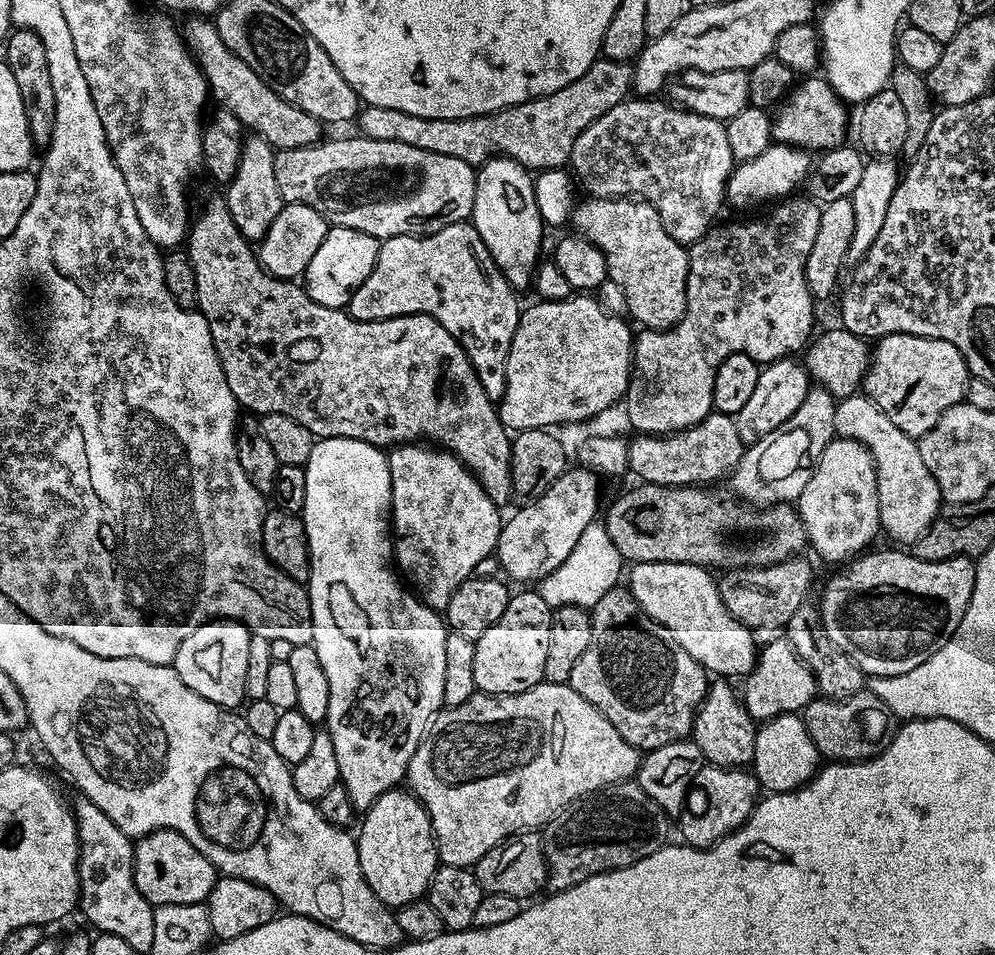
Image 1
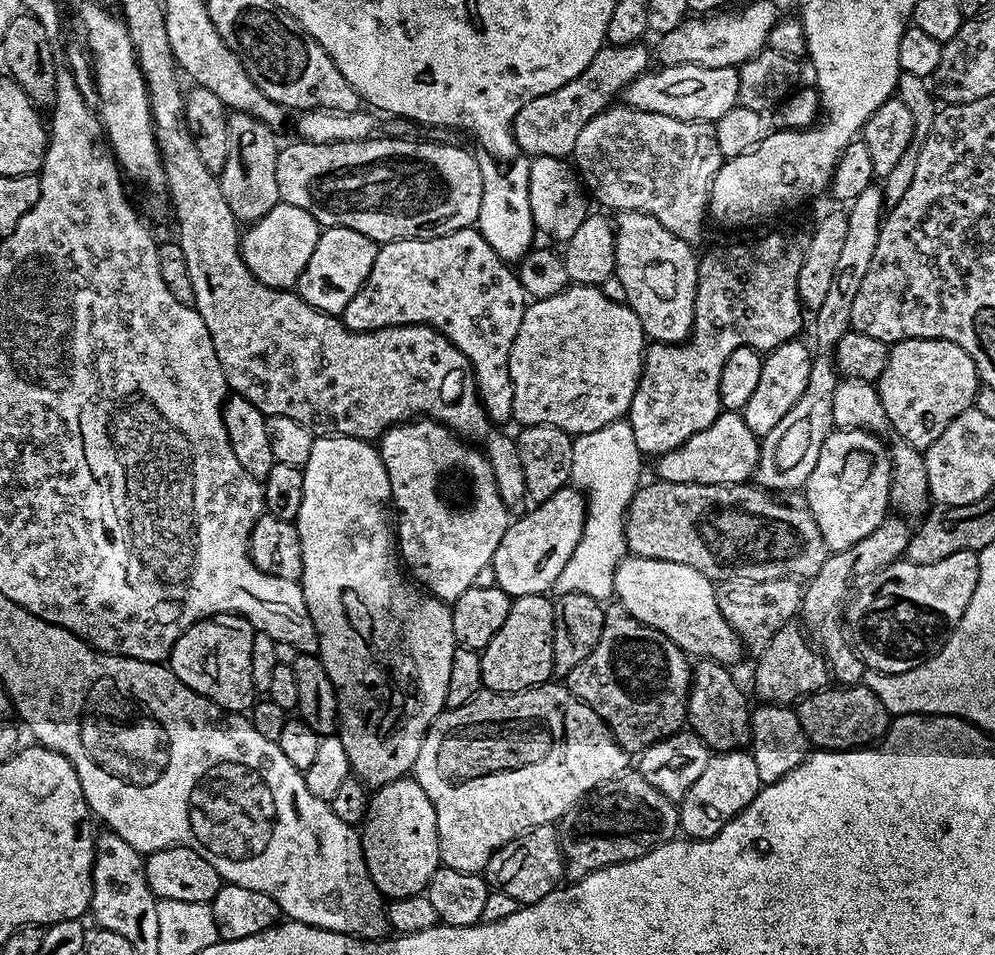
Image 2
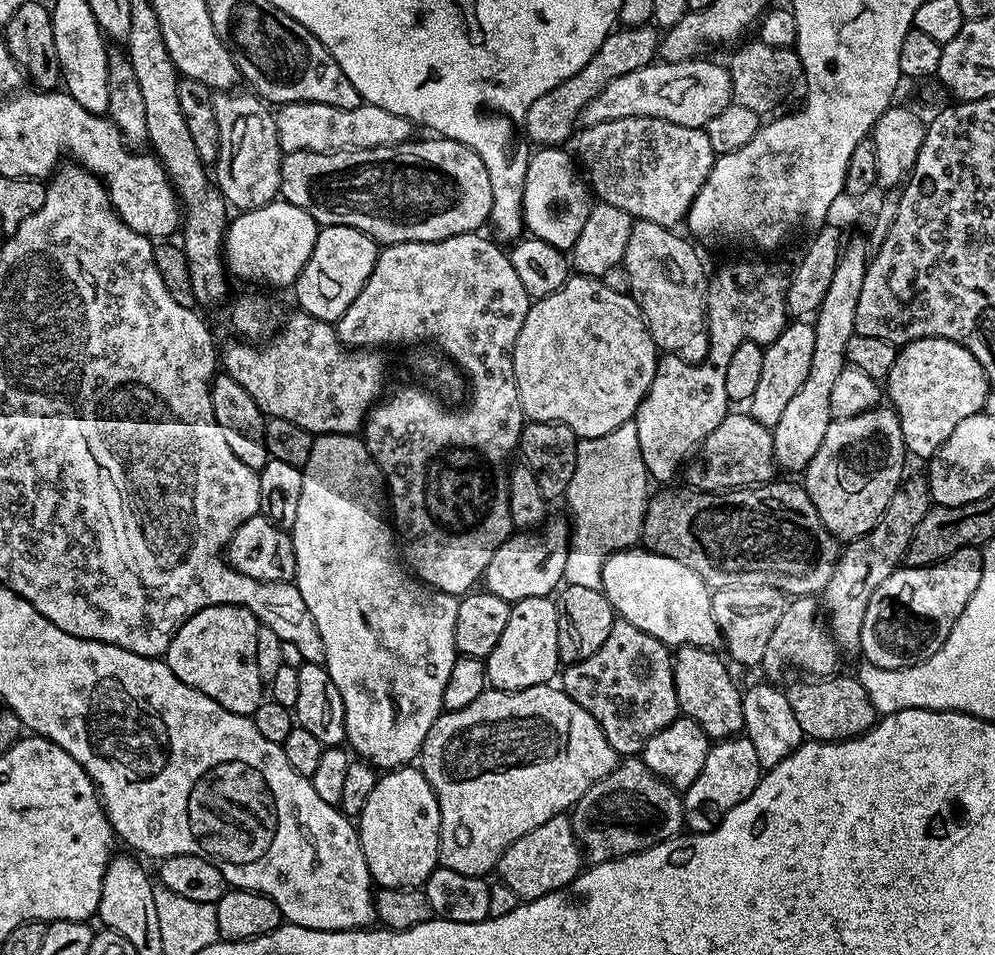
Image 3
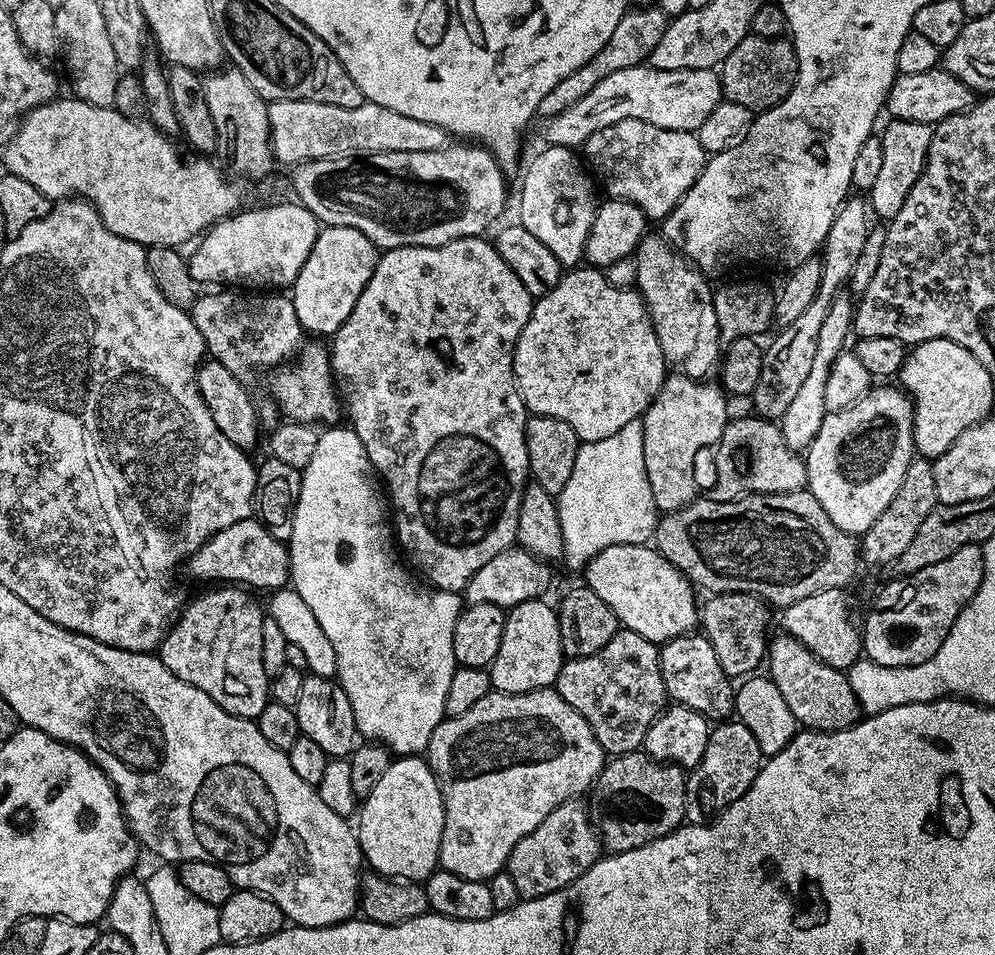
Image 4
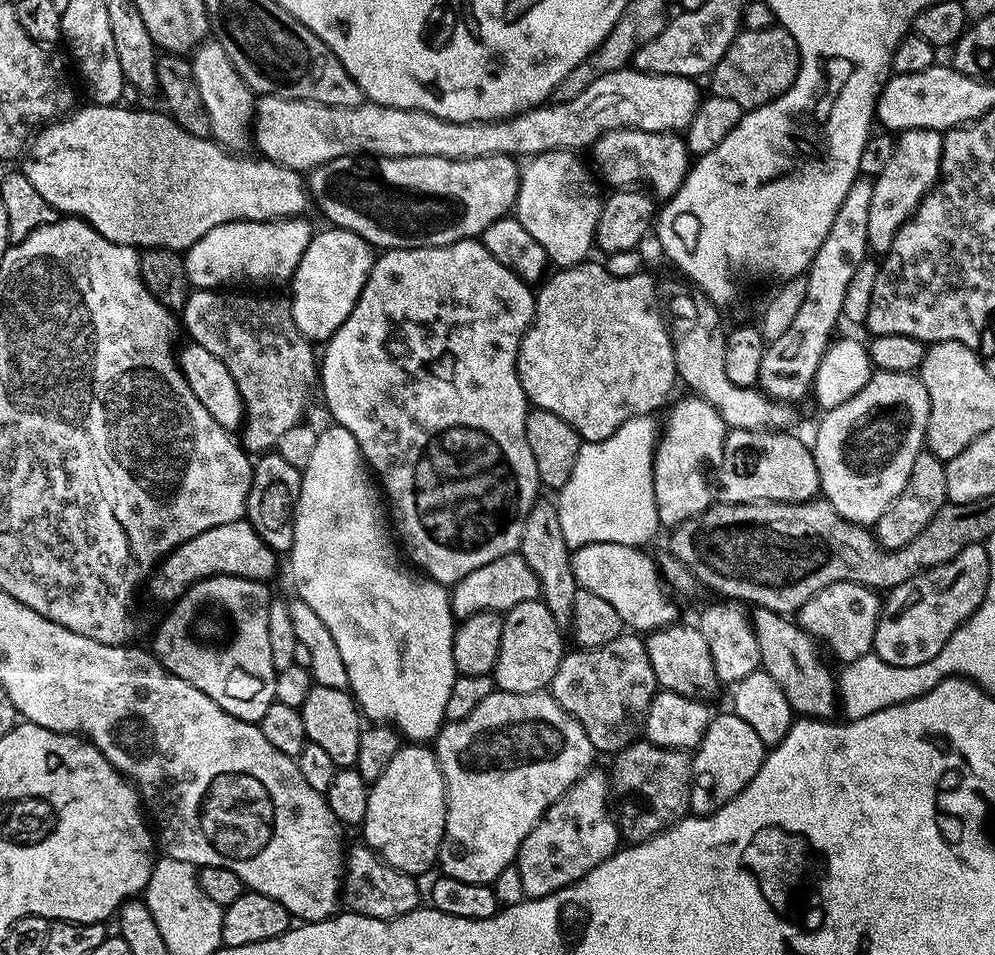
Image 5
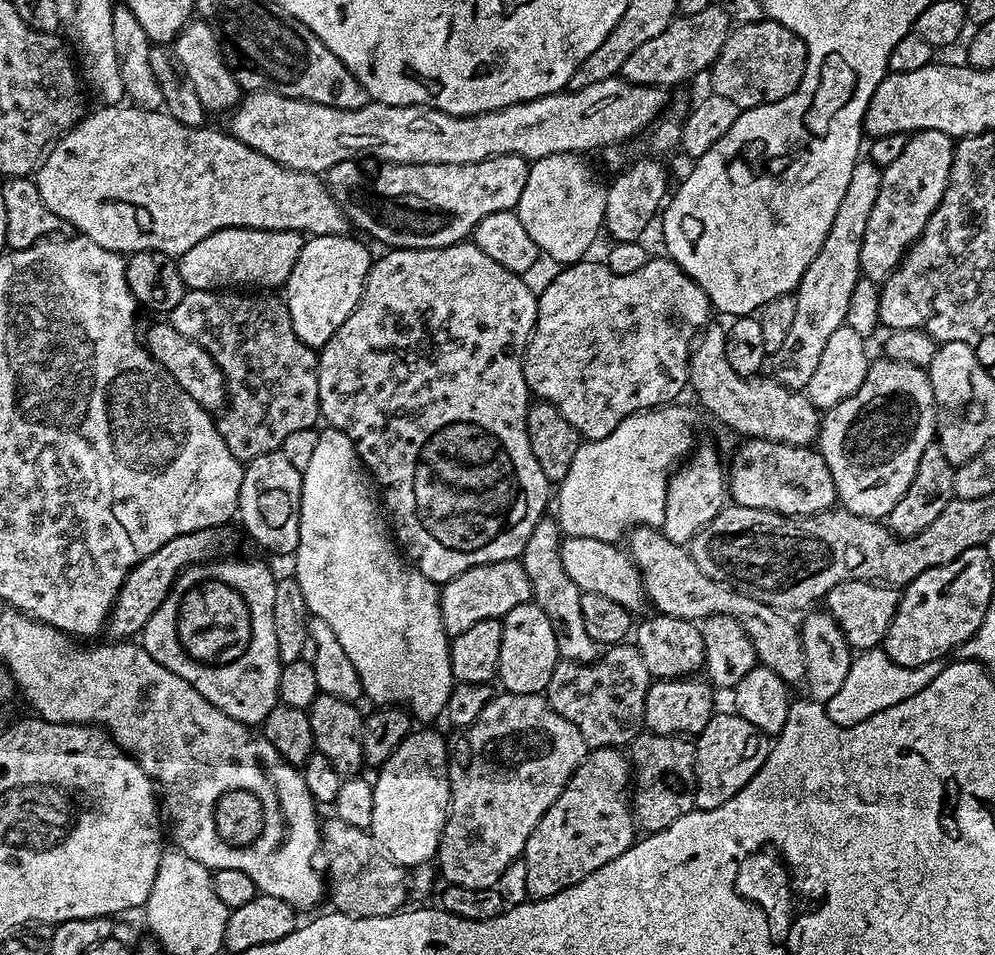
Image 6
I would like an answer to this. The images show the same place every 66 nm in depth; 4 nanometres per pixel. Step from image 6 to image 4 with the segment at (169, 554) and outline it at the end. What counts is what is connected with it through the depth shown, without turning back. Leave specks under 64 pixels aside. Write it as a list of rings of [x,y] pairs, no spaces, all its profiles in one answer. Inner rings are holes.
[[[249,518],[218,530],[196,553],[189,556],[186,569],[196,580],[223,582],[228,586],[243,586],[248,590],[265,588],[271,594],[289,587],[292,579],[292,559],[288,545],[281,537],[275,536],[258,518]]]

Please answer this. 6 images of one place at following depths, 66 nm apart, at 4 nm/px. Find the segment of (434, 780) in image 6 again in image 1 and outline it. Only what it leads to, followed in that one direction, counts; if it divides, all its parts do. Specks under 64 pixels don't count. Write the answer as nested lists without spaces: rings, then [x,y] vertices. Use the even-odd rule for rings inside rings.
[[[393,790],[382,794],[363,813],[359,821],[360,832],[356,836],[358,846],[358,862],[362,862],[362,874],[366,882],[370,882],[370,890],[378,894],[378,898],[389,908],[395,910],[410,902],[421,899],[428,891],[428,884],[438,867],[436,855],[436,835],[432,832],[432,823],[428,811],[420,805],[420,801],[411,791]]]

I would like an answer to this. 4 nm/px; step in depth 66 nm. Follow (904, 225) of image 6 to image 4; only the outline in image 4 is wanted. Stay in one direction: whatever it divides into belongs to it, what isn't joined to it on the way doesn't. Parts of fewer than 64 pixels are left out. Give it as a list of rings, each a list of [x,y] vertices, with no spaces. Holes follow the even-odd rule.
[[[909,120],[887,121],[884,132],[879,133],[882,142],[882,167],[878,173],[878,179],[874,182],[870,193],[870,208],[873,213],[881,216],[884,222],[893,220],[902,210],[902,202],[906,202],[906,196],[918,182],[922,170],[926,166],[926,154],[930,150],[933,125],[922,122],[910,122]]]

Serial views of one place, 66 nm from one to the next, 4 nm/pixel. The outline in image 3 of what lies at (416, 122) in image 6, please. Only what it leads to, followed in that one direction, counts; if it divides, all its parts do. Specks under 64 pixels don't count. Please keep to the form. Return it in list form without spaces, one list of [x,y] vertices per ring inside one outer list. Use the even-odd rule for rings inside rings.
[[[704,59],[673,64],[653,62],[614,78],[614,82],[610,82],[610,86],[606,86],[606,90],[602,90],[602,94],[598,94],[598,98],[591,100],[582,110],[580,124],[587,126],[610,122],[614,118],[645,116],[662,118],[678,126],[704,128],[714,114],[722,114],[722,110],[732,103],[732,83],[727,67],[723,63],[715,64],[712,60]],[[285,104],[275,113],[278,126],[280,150],[287,154],[290,152],[349,152],[352,148],[377,148],[387,144],[409,143],[408,136],[414,131],[412,121],[402,118],[398,114],[390,114],[390,110],[382,110],[382,106],[373,104],[359,104],[354,110],[342,110],[338,106],[325,104]]]

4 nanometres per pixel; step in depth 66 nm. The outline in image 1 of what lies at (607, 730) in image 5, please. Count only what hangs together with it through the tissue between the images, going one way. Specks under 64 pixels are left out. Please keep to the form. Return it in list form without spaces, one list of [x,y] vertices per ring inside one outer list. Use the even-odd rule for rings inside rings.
[[[617,586],[602,594],[602,598],[598,598],[596,605],[590,609],[590,615],[590,646],[586,646],[582,658],[578,658],[574,670],[570,670],[568,685],[582,694],[590,706],[610,718],[610,726],[614,726],[614,730],[618,730],[618,734],[622,734],[630,746],[651,750],[670,742],[689,739],[696,711],[708,693],[709,673],[705,672],[697,660],[690,658],[682,646],[678,646],[678,638],[674,638],[666,626],[654,622],[637,608],[636,599],[627,587]]]

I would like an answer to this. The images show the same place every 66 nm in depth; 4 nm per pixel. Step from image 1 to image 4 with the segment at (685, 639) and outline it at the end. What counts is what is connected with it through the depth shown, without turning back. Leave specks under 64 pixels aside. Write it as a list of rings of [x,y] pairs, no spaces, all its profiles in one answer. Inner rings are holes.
[[[643,544],[610,546],[592,557],[591,562],[588,563],[586,575],[588,575],[587,587],[592,588],[594,594],[598,594],[598,598],[602,598],[602,602],[610,606],[610,610],[614,610],[617,621],[627,631],[642,634],[642,638],[652,641],[657,646],[663,644],[665,640],[673,640],[691,633],[697,627],[698,600],[696,604],[696,596],[692,593],[694,591],[692,581],[675,568],[665,556],[660,555],[655,547]]]

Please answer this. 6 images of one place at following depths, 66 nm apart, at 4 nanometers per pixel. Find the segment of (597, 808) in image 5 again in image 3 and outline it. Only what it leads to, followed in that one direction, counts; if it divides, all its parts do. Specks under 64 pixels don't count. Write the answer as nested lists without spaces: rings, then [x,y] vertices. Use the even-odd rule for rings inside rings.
[[[561,814],[542,822],[530,834],[522,834],[518,842],[514,842],[502,854],[502,858],[494,869],[499,883],[510,886],[521,901],[537,900],[546,894],[567,888],[582,871],[582,853],[580,844],[572,829],[572,821]]]

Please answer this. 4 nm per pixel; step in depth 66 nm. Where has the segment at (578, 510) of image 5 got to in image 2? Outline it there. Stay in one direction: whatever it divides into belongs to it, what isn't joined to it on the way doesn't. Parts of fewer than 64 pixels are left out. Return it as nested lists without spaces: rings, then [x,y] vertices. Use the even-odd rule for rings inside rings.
[[[624,418],[602,426],[602,430],[583,432],[573,439],[571,483],[583,491],[586,511],[582,538],[578,546],[574,546],[574,554],[570,554],[570,562],[566,562],[556,579],[557,593],[588,594],[601,602],[613,595],[616,567],[628,552],[624,515],[642,484],[640,460],[642,453],[638,450],[638,442],[634,442],[634,430]]]

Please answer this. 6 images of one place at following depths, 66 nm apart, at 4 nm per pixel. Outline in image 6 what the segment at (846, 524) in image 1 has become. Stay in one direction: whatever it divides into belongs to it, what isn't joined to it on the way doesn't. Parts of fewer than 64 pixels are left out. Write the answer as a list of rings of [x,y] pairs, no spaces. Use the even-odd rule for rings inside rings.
[[[879,359],[869,363],[862,386],[858,386],[850,398],[838,402],[838,406],[823,413],[818,437],[818,450],[826,466],[830,466],[830,478],[834,478],[837,501],[845,512],[869,516],[871,520],[887,518],[898,498],[906,494],[918,470],[918,458],[922,458],[922,450],[933,443],[936,427],[934,390],[930,386],[927,371],[906,362]]]

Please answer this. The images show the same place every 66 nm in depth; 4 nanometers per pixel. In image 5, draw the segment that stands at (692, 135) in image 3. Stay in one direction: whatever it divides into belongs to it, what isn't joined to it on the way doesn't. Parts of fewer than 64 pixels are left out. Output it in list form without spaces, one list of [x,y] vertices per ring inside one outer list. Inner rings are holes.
[[[637,128],[610,130],[593,142],[591,152],[601,181],[616,184],[612,186],[644,186],[648,183],[647,191],[660,202],[678,194],[694,163],[685,137],[675,132],[647,132]]]

